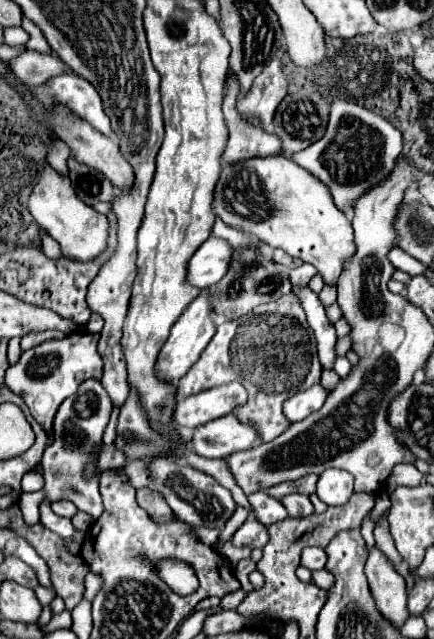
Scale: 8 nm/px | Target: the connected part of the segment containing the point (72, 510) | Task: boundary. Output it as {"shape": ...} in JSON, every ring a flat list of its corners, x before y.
{"shape":[[58,500,58,502,54,502,52,510,58,516,66,516,66,518,72,518,72,514,76,514,76,506,70,500]]}

